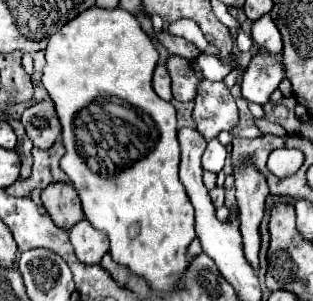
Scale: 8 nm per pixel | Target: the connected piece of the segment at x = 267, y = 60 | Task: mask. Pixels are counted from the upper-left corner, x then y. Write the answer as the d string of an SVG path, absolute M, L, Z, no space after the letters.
M256 53L242 77L242 97L246 101L266 105L272 91L284 79L282 61L270 53Z

